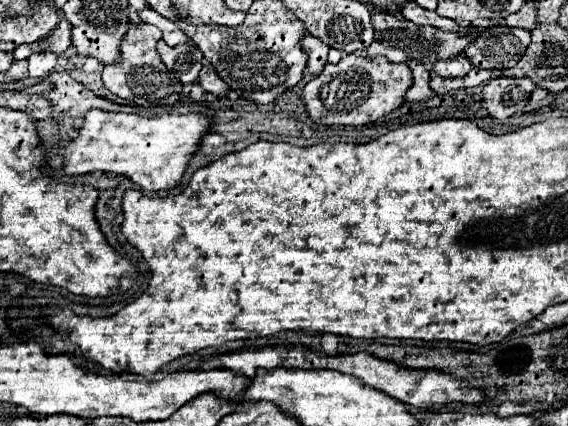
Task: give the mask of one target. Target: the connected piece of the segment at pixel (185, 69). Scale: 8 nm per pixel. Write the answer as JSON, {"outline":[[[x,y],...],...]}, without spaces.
{"outline":[[[164,40],[158,42],[158,56],[166,64],[166,68],[176,74],[176,78],[184,84],[192,84],[198,80],[198,72],[202,68],[202,52],[194,44],[168,46]]]}

